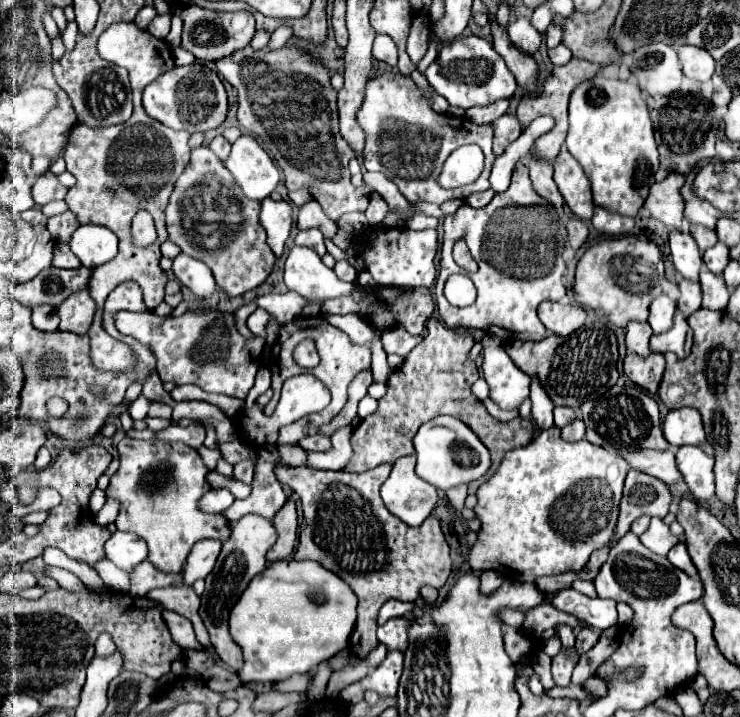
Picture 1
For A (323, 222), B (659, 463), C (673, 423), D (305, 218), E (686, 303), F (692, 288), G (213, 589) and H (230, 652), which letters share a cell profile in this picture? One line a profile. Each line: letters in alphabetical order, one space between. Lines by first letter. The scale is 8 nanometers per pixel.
A D
B
C
E F
G H

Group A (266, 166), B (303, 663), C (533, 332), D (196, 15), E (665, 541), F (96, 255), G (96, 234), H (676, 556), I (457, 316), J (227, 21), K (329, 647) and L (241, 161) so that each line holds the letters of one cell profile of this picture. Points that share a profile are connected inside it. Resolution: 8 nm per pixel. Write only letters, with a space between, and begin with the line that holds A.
A L
B K
C I
D J
E
F G
H

